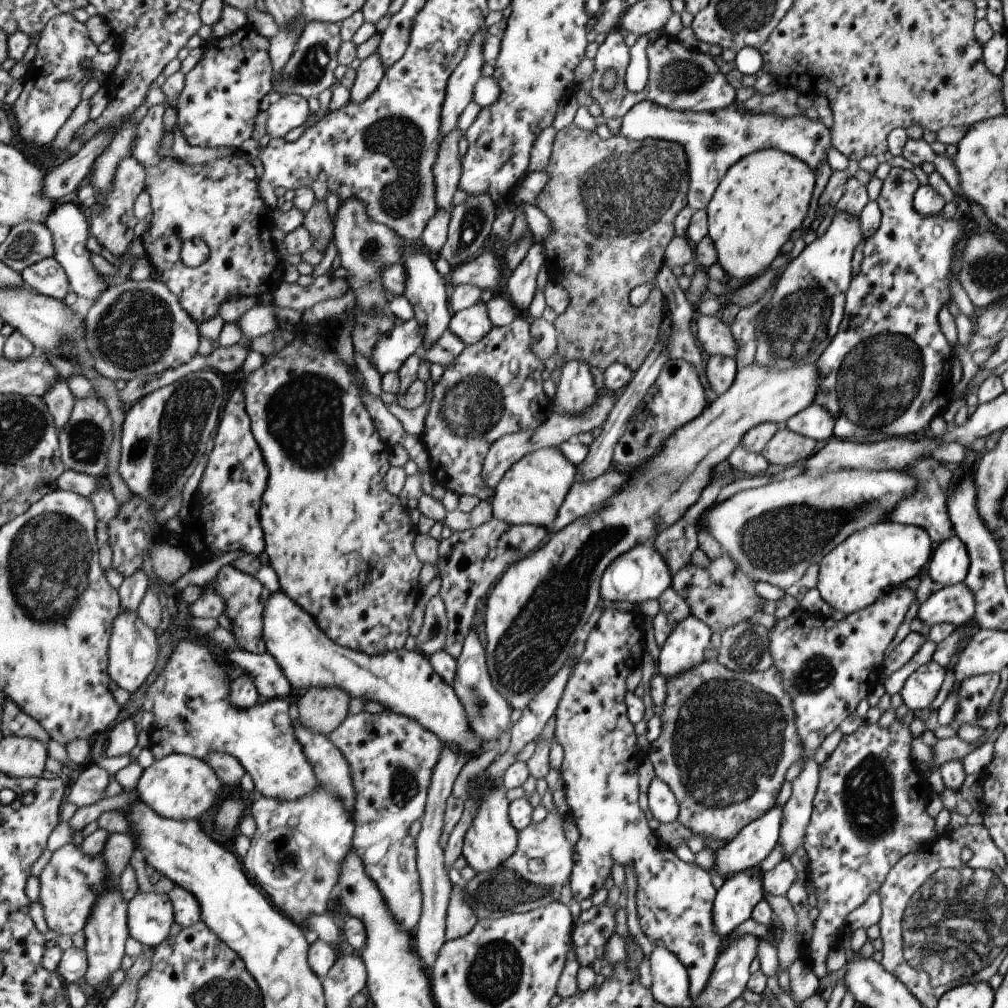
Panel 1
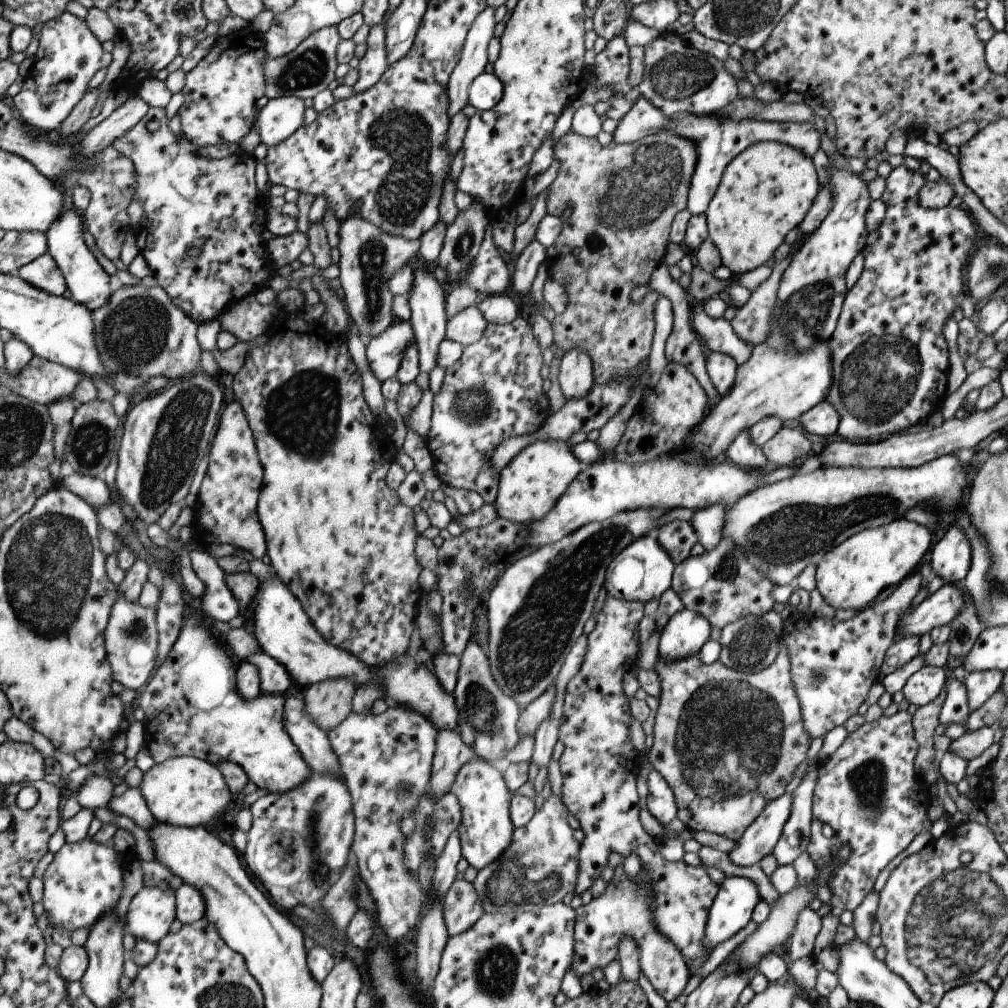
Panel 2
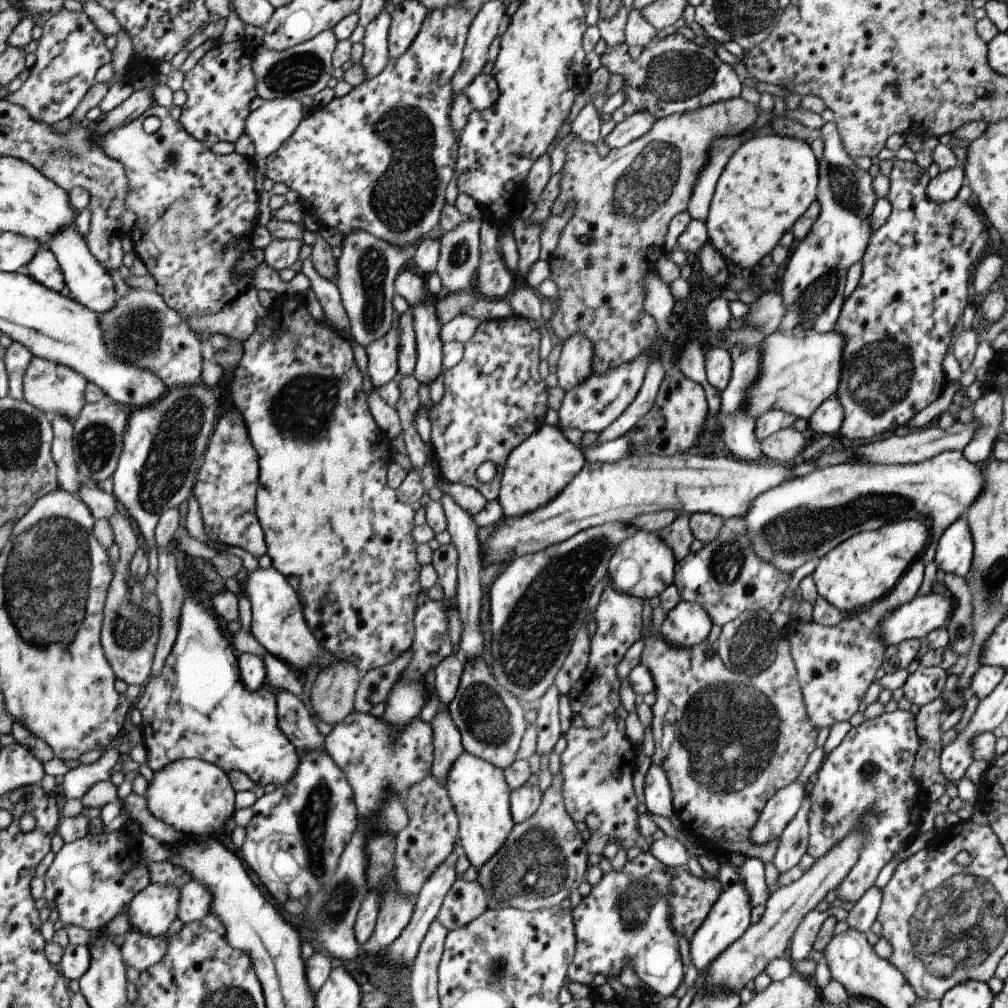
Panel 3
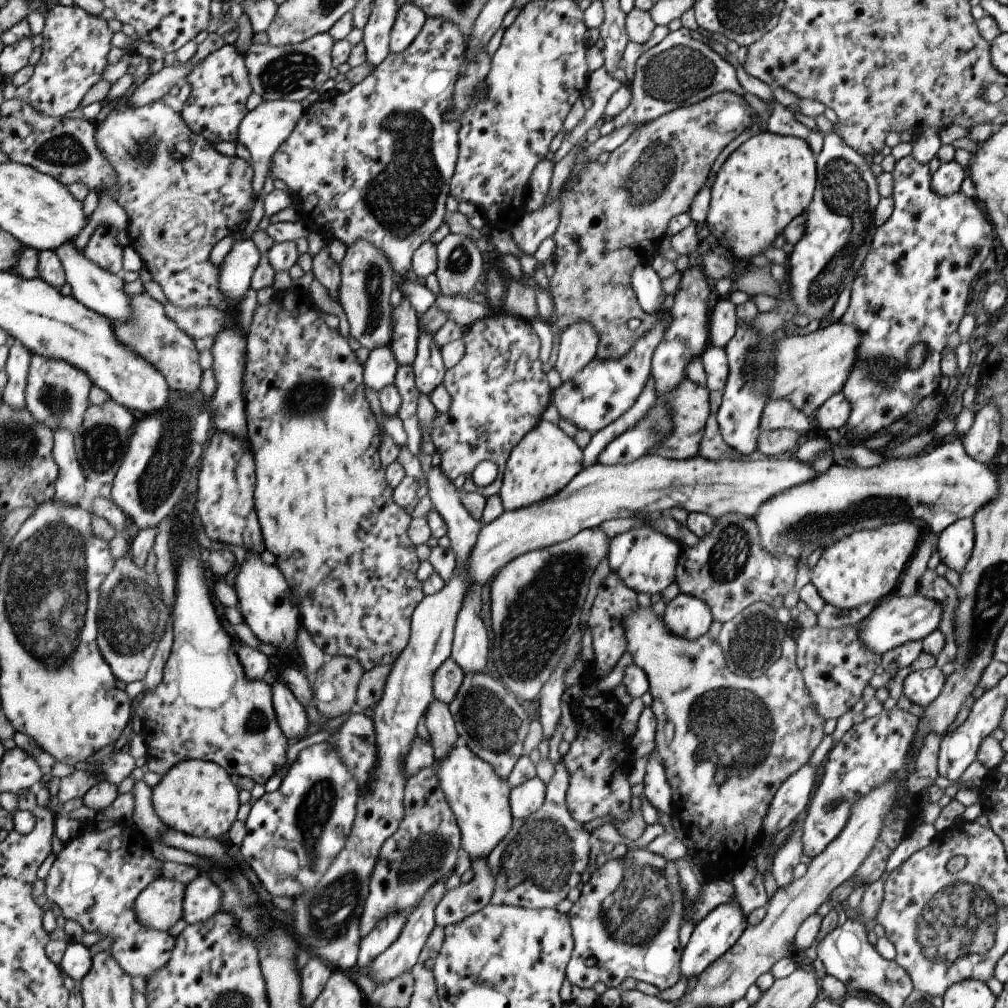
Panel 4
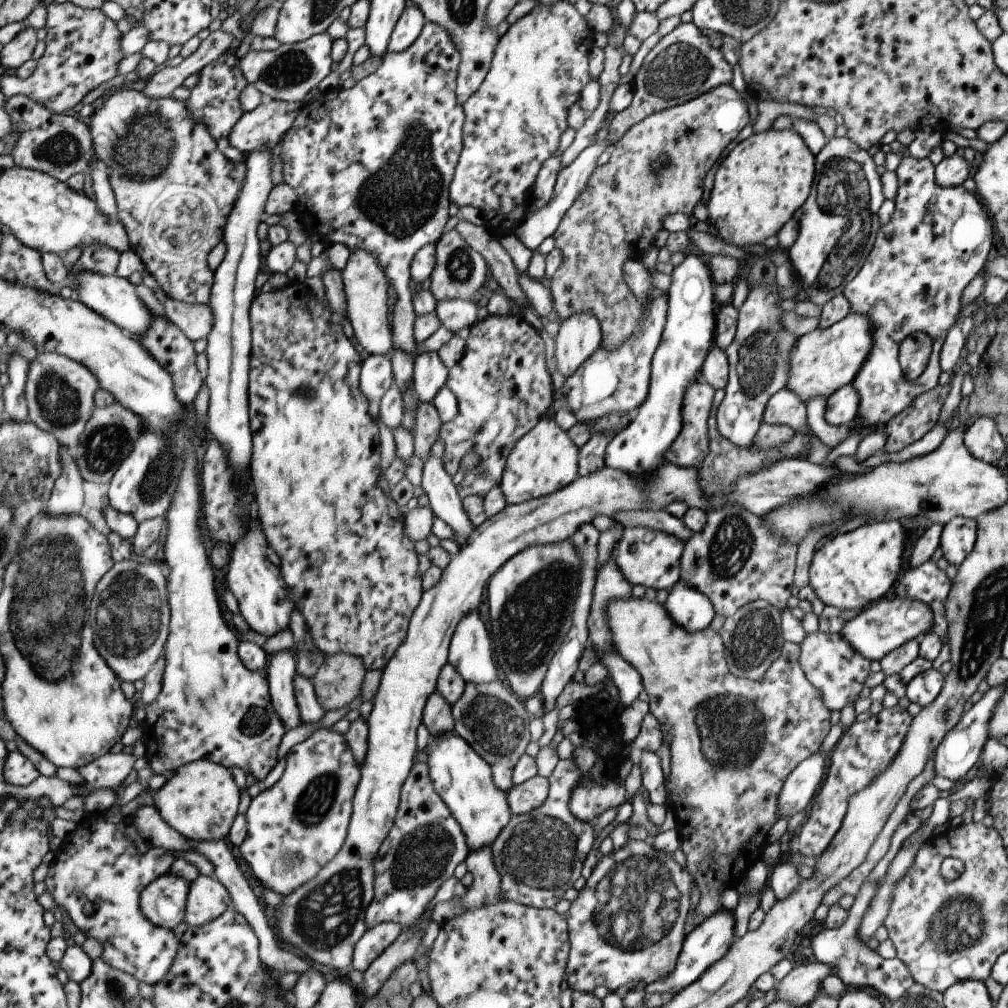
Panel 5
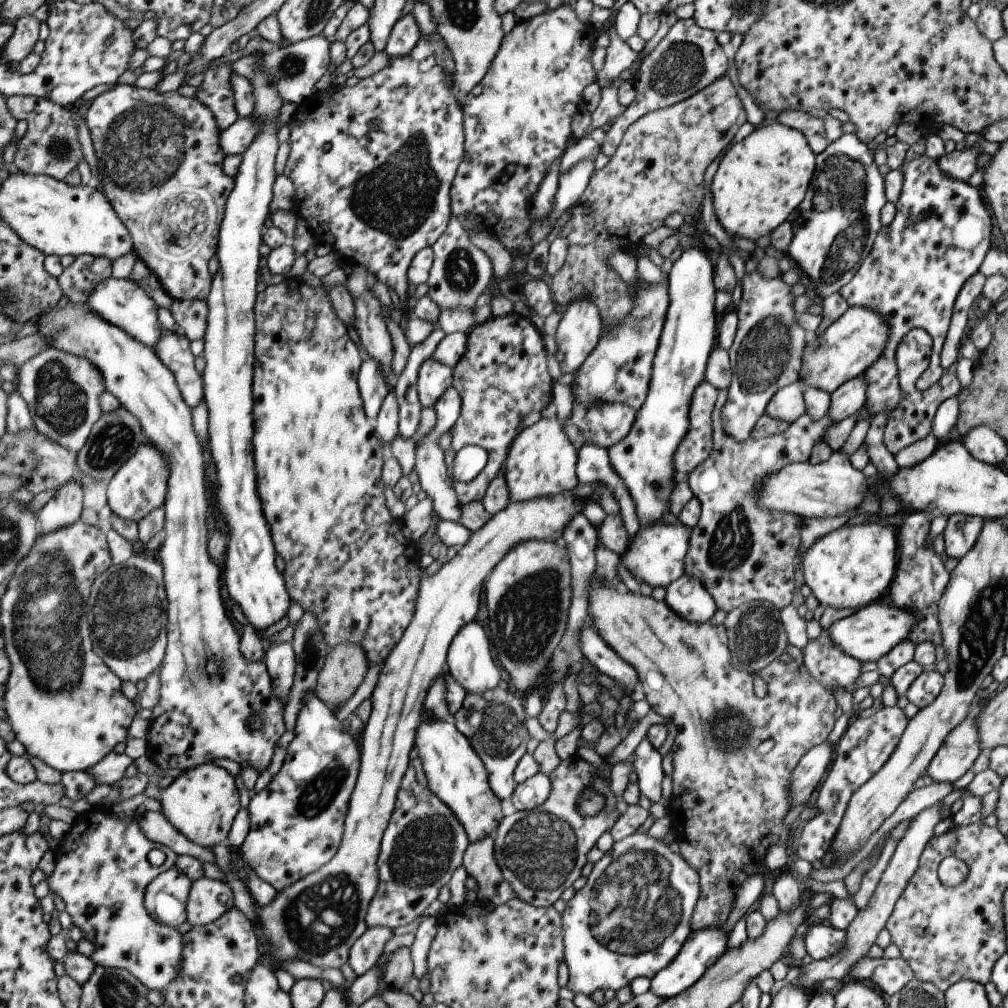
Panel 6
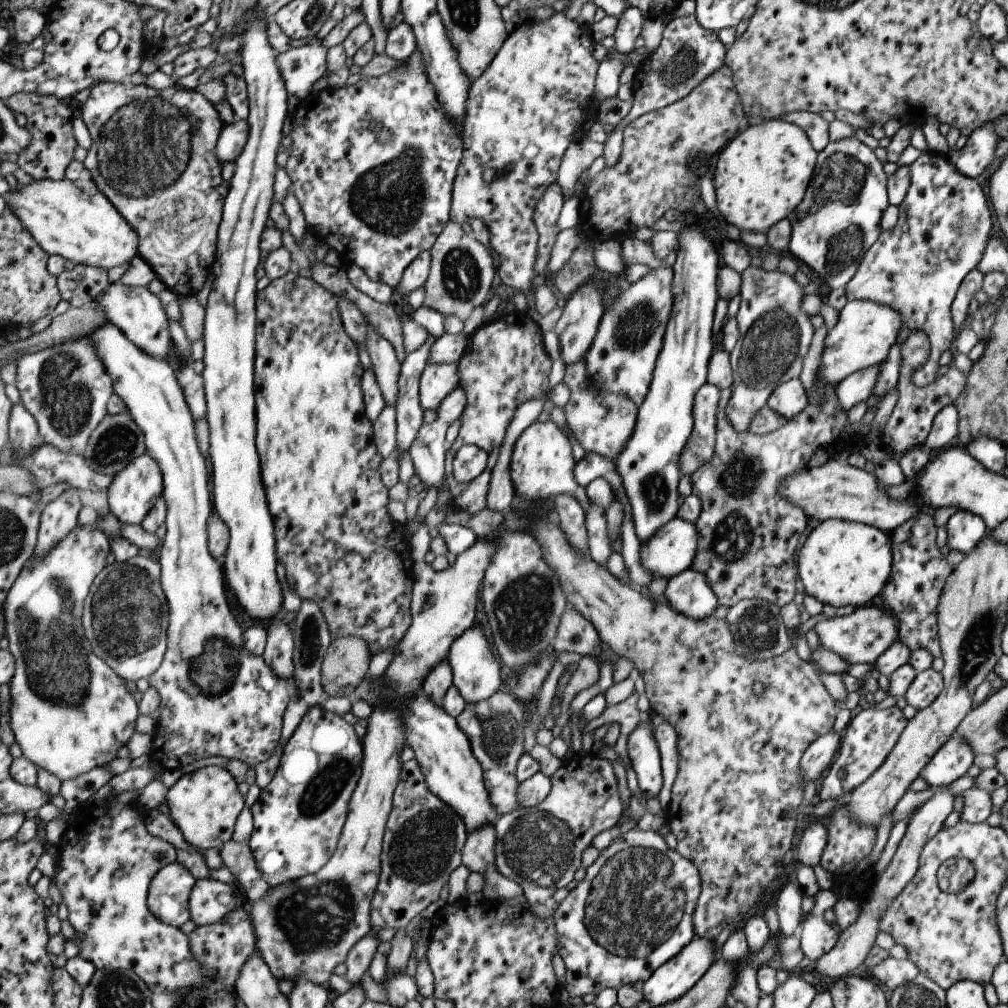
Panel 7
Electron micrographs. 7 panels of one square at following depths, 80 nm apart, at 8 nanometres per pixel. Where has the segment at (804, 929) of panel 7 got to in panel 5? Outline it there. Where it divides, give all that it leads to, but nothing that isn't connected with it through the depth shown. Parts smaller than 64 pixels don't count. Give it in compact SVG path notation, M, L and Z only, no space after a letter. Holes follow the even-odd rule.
M865 881L858 890L843 924L834 929L825 929L820 925L805 943L811 947L812 957L815 957L819 963L825 963L825 966L830 968L830 972L842 980L847 988L873 988L891 1002L895 1002L914 983L909 971L897 957L881 958L876 950L874 951L858 937L861 917L873 898L875 888L877 888L877 881Z

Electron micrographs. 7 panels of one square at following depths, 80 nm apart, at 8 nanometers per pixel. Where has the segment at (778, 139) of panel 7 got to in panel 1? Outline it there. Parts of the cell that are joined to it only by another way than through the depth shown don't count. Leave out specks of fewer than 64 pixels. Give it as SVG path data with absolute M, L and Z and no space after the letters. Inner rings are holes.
M775 149L752 152L729 166L705 208L707 236L716 250L715 263L721 267L726 279L753 277L768 268L771 260L780 254L781 246L789 240L789 234L807 224L814 182L814 172L801 159Z

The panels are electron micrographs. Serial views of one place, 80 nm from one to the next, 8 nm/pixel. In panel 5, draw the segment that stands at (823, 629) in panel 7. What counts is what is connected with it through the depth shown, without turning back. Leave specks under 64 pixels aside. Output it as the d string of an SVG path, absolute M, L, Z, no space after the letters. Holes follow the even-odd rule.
M882 598L863 608L861 612L847 621L839 634L868 661L880 660L885 654L895 650L904 642L920 639L932 628L933 614L925 602L912 598Z

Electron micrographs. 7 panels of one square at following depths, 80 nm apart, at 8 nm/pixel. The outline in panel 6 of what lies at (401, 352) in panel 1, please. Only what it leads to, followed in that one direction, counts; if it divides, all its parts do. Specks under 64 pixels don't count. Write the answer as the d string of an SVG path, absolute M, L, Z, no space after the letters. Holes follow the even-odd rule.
M369 357L359 370L360 397L364 399L365 414L375 420L388 386L375 359Z

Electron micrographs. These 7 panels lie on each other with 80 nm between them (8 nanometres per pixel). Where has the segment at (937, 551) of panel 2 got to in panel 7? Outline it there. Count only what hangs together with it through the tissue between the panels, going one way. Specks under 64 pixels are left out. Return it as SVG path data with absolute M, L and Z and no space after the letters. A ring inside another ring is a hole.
M967 511L953 513L946 520L945 528L947 548L962 555L968 553L986 532L983 520Z

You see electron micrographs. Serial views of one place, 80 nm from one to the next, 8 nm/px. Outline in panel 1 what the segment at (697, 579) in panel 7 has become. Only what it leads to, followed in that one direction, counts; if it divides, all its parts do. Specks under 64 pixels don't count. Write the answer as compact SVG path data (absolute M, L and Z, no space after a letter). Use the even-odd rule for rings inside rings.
M689 614L678 623L659 648L658 674L665 679L693 669L705 660L703 652L709 645L710 628Z

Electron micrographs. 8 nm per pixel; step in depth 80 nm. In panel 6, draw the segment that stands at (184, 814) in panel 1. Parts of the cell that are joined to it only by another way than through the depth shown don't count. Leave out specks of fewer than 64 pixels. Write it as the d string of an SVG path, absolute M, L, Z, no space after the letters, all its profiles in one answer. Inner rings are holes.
M205 763L187 772L182 772L168 787L161 790L159 802L167 820L179 832L185 833L189 840L209 848L215 845L231 846L228 838L232 832L233 823L242 809L242 802L236 778L231 776L225 768L215 763Z

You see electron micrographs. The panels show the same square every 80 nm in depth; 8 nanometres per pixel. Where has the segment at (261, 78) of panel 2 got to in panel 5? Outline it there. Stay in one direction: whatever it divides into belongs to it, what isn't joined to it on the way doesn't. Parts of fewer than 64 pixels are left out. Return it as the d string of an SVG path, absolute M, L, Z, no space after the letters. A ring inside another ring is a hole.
M234 50L225 51L217 60L203 67L199 80L185 101L188 111L198 125L205 125L214 138L223 144L228 141L232 130L246 113L241 102L248 80L242 71L241 58L235 56Z

